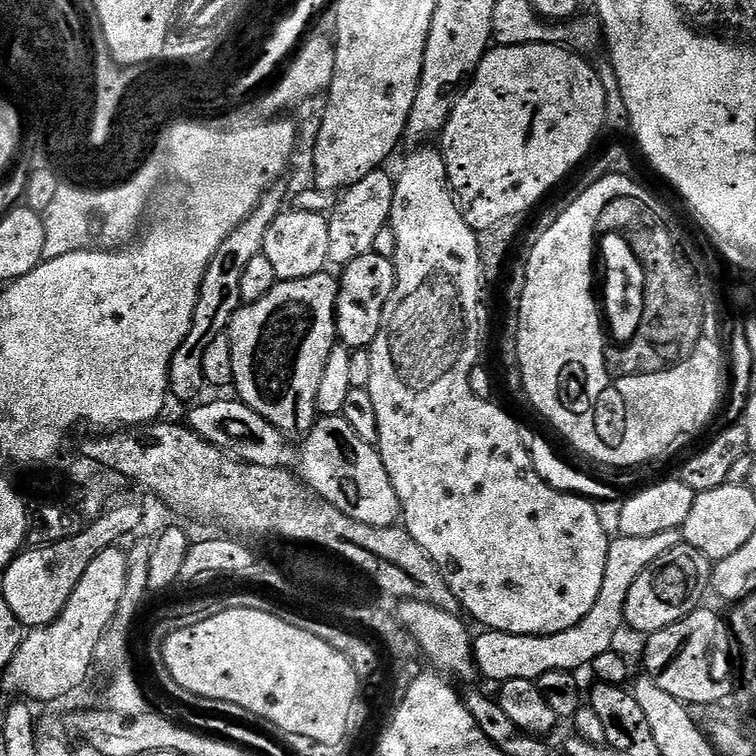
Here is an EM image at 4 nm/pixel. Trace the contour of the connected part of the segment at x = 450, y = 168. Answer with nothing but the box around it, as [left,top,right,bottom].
[438,44,608,232]

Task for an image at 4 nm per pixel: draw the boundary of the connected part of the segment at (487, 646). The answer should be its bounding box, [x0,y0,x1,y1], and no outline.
[472,528,682,686]

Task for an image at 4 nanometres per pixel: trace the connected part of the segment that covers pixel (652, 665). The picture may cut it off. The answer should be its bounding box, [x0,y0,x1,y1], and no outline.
[642,606,734,706]

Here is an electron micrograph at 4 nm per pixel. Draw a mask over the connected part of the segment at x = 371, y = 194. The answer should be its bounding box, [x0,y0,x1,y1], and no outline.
[328,168,396,266]

